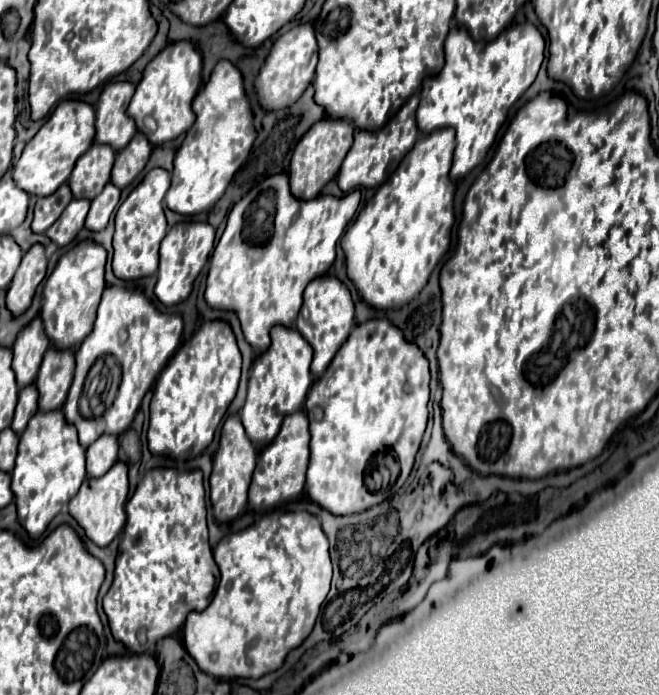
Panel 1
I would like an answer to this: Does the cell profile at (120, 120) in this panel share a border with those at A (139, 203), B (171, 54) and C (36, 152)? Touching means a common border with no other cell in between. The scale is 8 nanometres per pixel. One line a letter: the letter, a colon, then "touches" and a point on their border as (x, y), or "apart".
A: apart
B: touches (127, 109)
C: touches (94, 124)

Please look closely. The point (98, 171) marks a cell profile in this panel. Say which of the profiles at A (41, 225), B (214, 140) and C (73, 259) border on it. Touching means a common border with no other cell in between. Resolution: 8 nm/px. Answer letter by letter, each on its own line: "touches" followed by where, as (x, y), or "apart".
A: touches (70, 190)
B: apart
C: apart

